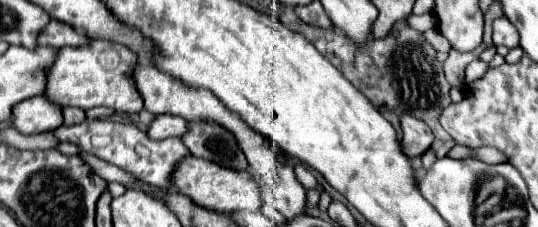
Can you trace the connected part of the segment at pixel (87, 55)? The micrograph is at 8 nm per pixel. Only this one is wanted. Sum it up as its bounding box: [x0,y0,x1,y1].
[44,37,144,113]

